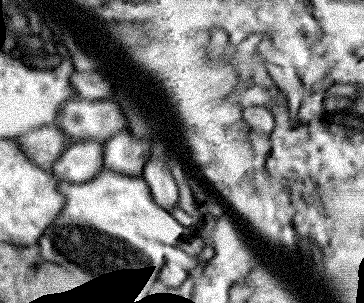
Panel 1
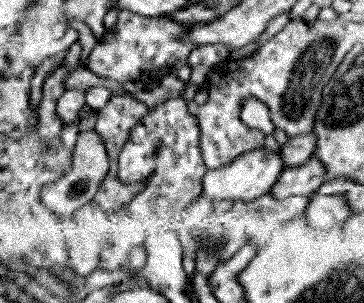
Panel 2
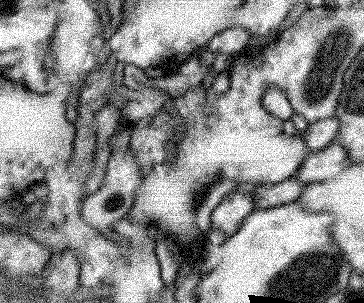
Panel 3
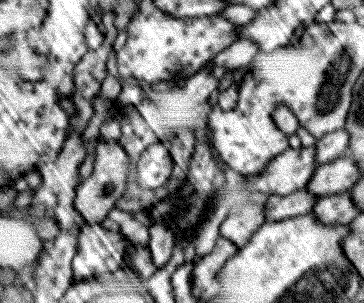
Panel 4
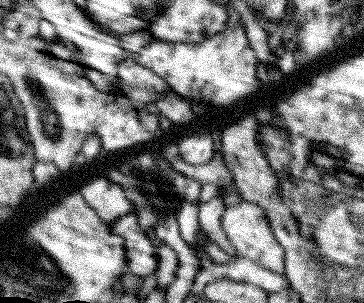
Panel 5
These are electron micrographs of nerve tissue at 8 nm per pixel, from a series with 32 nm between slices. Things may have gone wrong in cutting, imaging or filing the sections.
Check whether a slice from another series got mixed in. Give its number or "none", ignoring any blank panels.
none

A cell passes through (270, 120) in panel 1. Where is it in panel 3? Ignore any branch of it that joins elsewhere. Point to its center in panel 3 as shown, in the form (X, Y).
(107, 121)

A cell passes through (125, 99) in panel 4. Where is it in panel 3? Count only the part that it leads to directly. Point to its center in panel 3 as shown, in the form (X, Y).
(134, 112)

